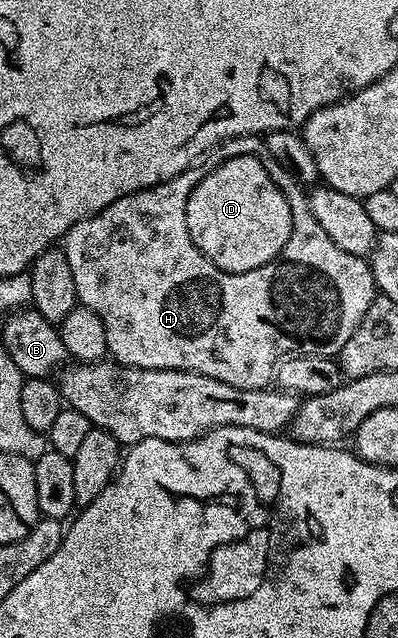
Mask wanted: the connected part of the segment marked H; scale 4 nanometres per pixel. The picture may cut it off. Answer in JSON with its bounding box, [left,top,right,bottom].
[61,135,377,389]

